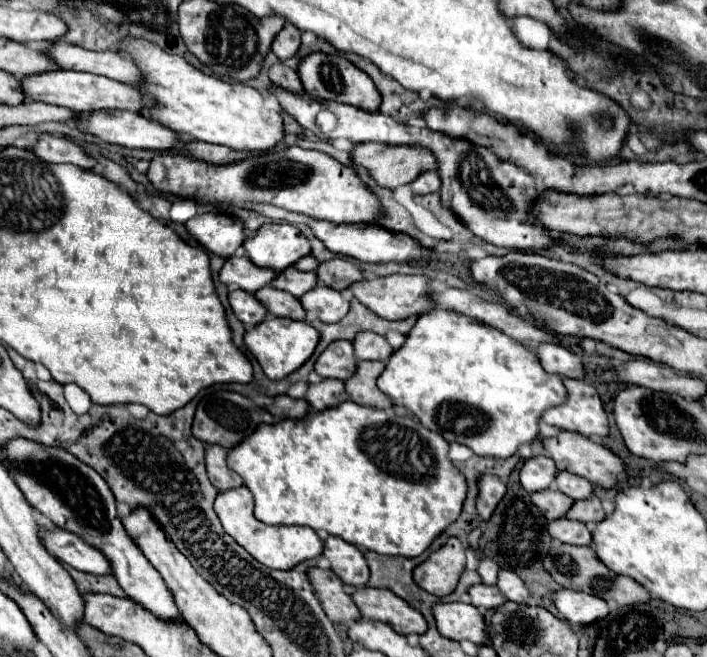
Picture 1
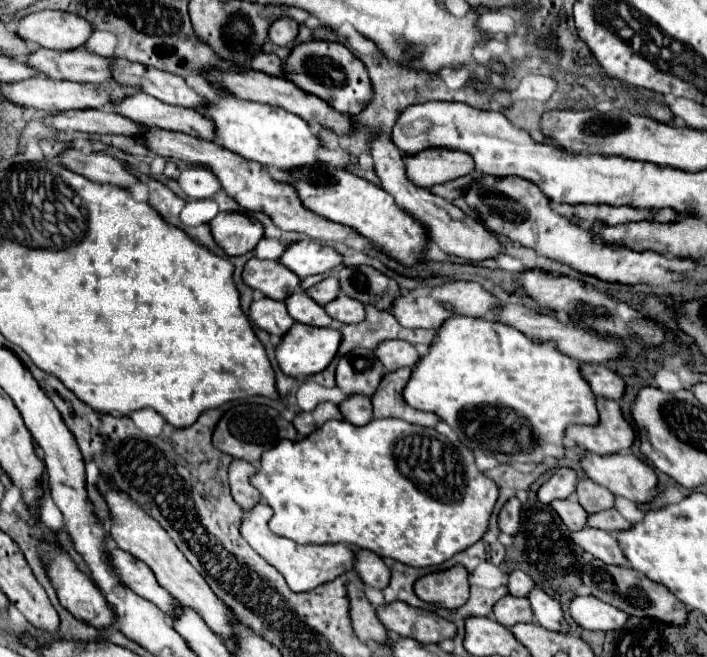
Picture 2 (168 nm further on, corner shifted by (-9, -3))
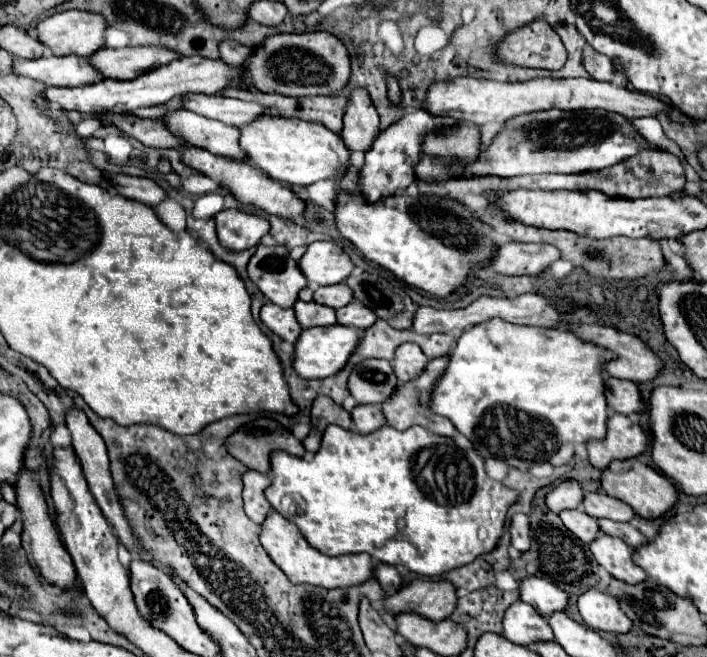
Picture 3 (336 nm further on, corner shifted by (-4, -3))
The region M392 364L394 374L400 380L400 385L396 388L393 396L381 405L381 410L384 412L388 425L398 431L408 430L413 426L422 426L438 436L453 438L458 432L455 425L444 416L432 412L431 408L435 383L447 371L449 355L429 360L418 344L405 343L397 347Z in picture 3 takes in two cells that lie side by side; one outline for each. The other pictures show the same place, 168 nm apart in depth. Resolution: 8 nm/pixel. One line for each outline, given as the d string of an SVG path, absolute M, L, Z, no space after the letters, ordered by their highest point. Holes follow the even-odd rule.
M405 343L397 347L392 360L394 374L400 383L409 383L423 373L429 359L419 348L418 344Z
M449 355L439 356L439 358L433 358L433 360L430 359L428 366L417 379L410 380L409 383L400 383L393 396L381 405L381 410L384 412L389 426L398 431L408 430L413 426L422 426L429 432L433 432L433 434L449 438L453 438L457 434L458 431L451 420L432 412L431 408L435 383L445 374L448 365Z

